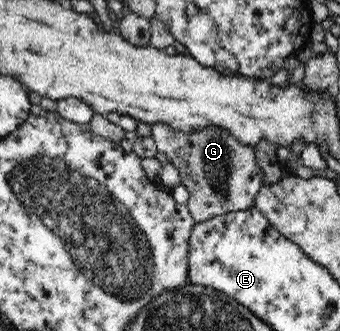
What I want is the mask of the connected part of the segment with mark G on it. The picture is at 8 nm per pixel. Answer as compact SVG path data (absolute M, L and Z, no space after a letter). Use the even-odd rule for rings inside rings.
M167 123L150 125L156 151L167 156L181 176L180 185L190 194L186 206L195 224L210 221L213 216L245 211L254 205L254 198L264 186L264 172L256 161L256 148L247 146L225 128L207 127L185 132Z

